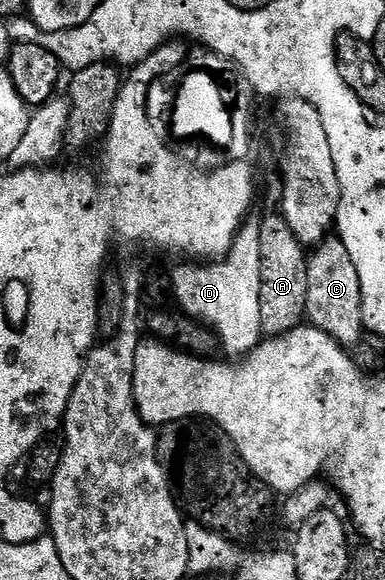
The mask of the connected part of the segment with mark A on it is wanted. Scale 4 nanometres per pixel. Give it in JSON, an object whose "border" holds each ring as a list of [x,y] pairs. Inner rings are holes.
{"border":[[[281,215],[261,218],[260,227],[260,327],[266,337],[279,337],[306,321],[308,299],[307,252],[292,235]]]}

